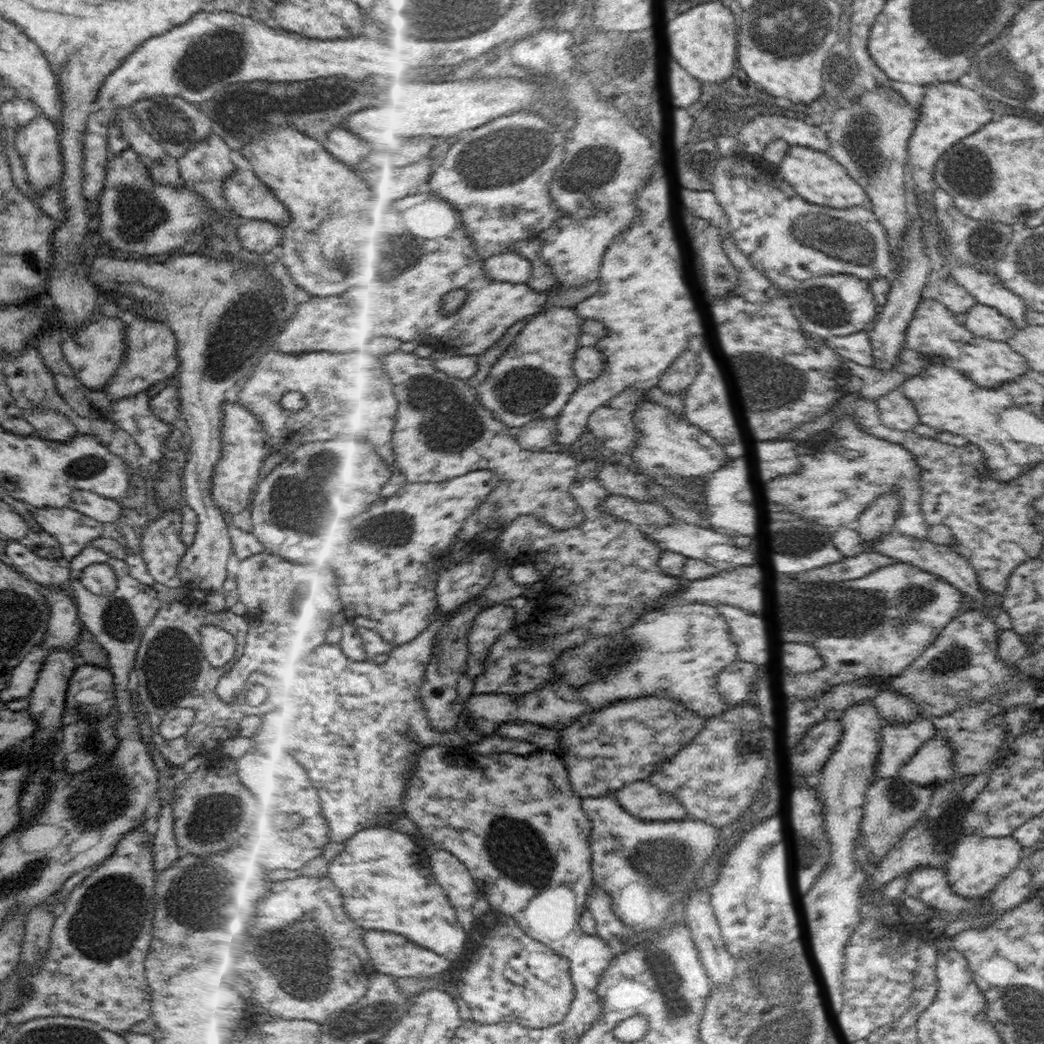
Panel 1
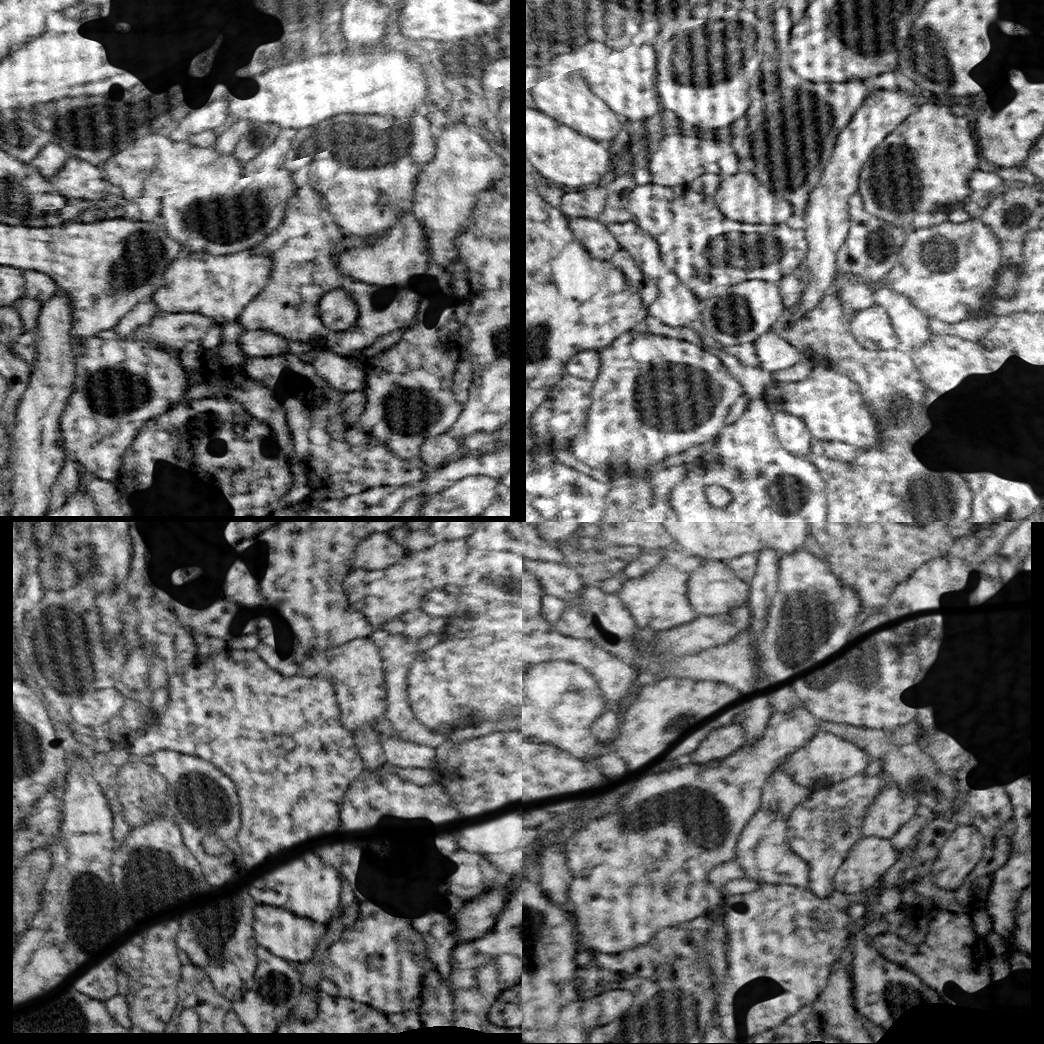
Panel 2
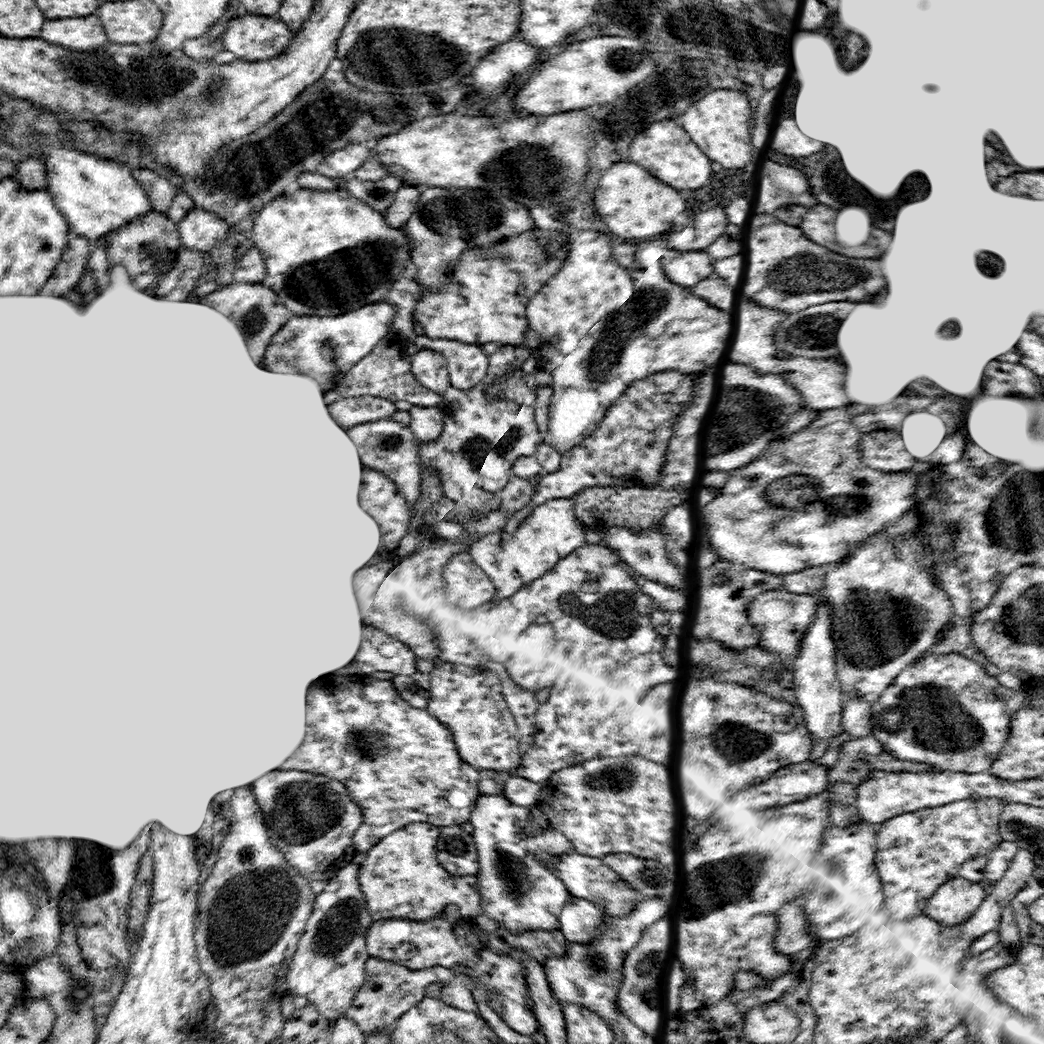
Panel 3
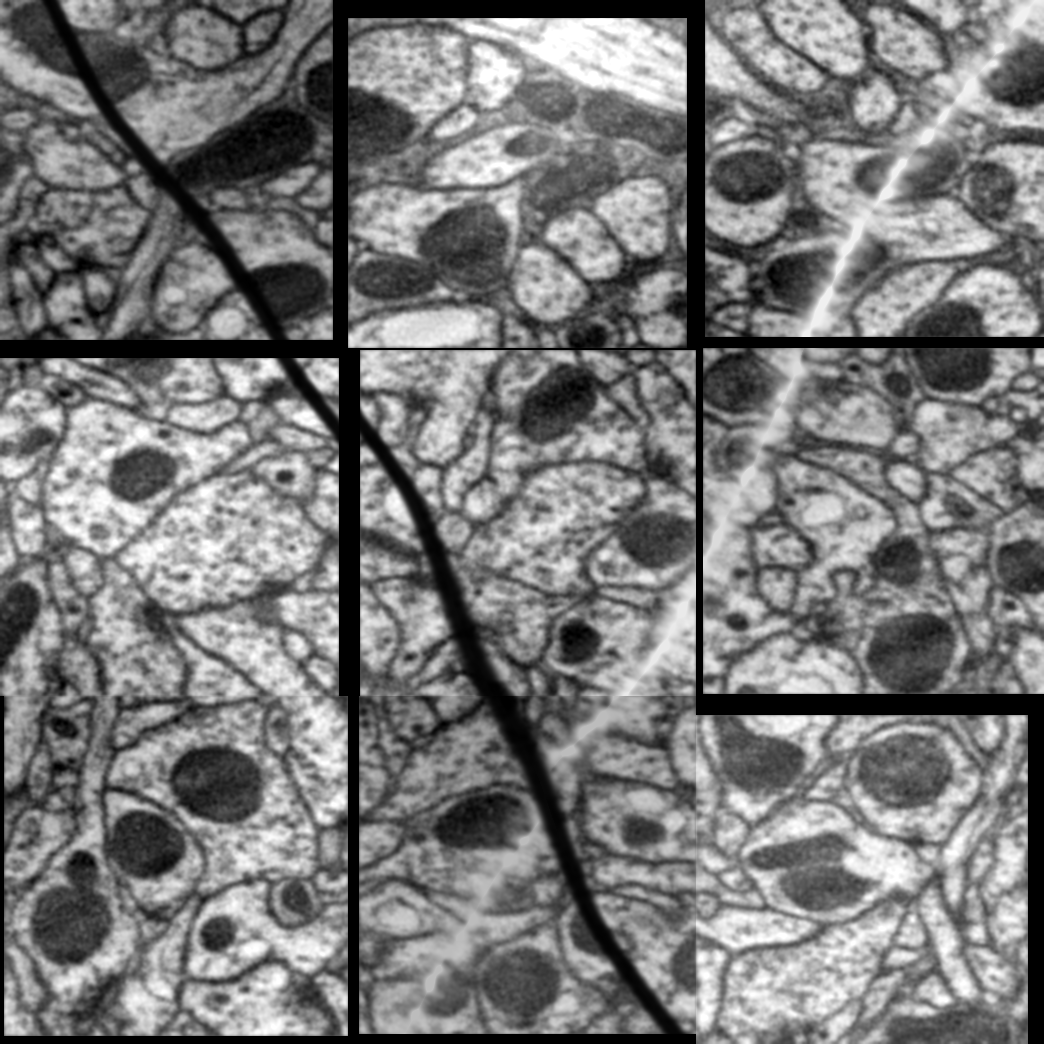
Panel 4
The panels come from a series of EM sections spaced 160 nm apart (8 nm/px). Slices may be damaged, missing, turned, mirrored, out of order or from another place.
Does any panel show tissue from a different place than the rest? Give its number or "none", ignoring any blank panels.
none

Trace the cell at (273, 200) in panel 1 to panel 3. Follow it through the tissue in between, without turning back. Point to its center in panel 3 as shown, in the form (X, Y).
(200, 230)

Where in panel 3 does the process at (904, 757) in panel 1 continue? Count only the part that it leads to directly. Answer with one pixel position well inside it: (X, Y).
(718, 904)

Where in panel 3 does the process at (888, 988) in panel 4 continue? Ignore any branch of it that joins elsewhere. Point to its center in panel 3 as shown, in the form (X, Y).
(890, 993)

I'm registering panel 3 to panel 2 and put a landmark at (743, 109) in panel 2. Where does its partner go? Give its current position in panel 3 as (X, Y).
(824, 149)

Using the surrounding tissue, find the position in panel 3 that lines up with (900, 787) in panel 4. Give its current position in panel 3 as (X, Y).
(1035, 630)

